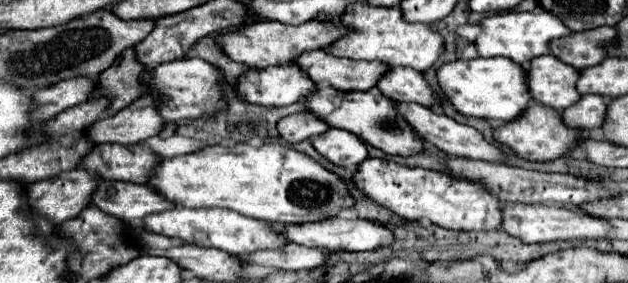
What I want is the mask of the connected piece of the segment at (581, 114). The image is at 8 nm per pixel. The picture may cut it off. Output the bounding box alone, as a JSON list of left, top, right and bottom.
[561,95,607,131]

